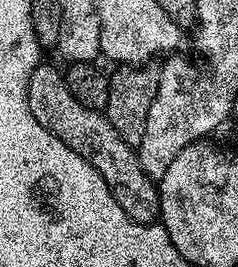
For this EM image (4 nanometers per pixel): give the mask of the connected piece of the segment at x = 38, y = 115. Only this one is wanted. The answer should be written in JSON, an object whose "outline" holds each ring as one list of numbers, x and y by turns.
{"outline":[[48,62,37,65,29,79,29,105,31,114,49,132,53,132,71,150,75,150,86,160,91,161,95,170,109,184,114,198,123,206,131,219,140,224,154,223,161,214,161,193,158,185,143,170,141,159,137,157,137,148,123,142,111,126,104,111,96,112,83,106,67,90,62,69,52,68]]}

